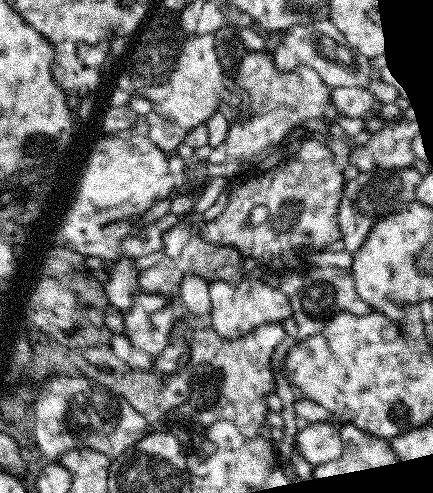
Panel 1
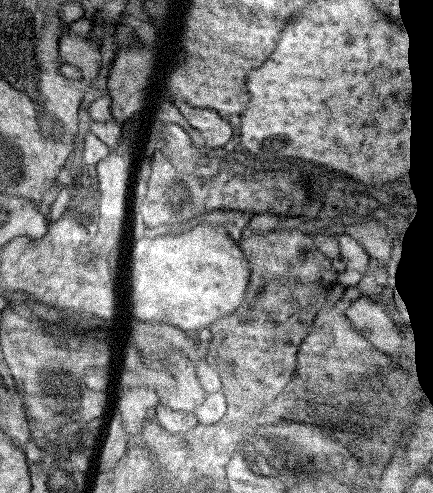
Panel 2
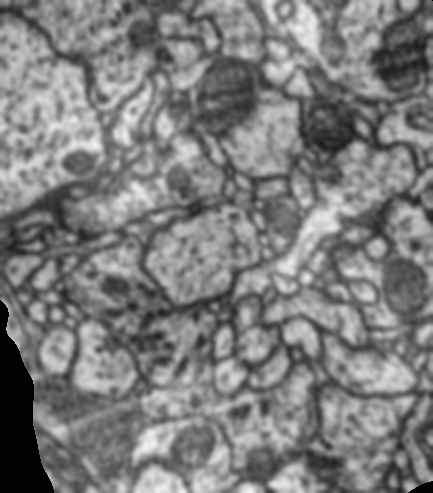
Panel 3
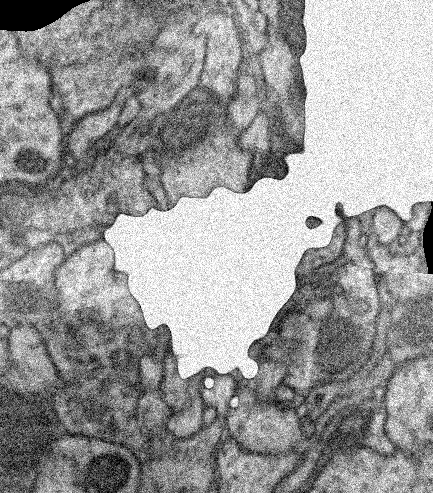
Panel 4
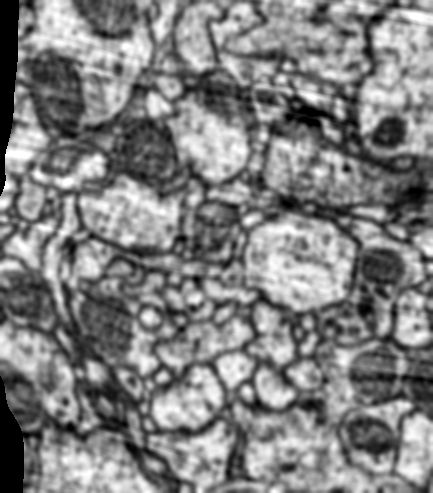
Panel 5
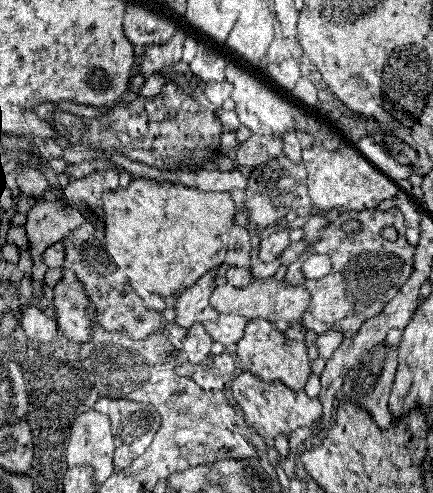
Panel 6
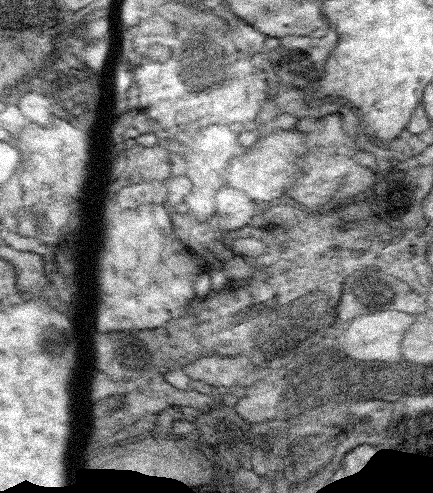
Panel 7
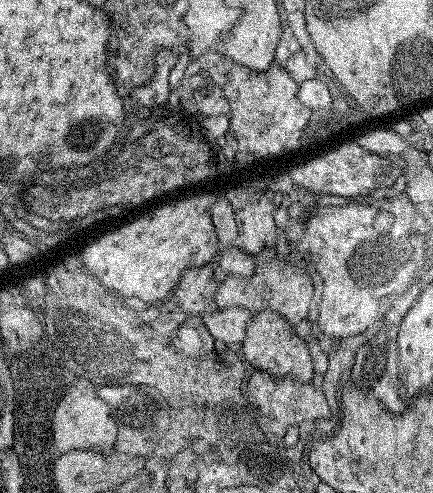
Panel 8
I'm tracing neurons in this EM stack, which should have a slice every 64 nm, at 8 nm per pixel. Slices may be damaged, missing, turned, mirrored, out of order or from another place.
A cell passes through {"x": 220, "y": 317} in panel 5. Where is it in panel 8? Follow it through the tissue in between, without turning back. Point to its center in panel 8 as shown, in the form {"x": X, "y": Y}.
{"x": 234, "y": 259}

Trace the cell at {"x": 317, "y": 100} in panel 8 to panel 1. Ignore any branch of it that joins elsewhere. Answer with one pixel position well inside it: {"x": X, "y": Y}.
{"x": 208, "y": 20}

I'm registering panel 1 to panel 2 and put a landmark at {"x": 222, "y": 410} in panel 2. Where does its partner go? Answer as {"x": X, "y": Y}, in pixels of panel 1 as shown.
{"x": 118, "y": 353}

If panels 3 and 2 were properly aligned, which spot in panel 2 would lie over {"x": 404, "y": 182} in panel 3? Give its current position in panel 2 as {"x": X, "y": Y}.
{"x": 16, "y": 278}

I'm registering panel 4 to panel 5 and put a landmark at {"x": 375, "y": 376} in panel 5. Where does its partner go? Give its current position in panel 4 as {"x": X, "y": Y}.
{"x": 88, "y": 411}

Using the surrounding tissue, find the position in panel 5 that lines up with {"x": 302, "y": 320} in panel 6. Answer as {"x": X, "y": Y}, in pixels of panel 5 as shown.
{"x": 157, "y": 364}

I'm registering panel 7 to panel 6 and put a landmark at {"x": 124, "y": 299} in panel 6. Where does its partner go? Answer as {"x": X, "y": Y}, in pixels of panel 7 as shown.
{"x": 174, "y": 334}

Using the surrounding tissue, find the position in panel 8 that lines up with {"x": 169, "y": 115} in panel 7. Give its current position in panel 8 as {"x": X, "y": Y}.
{"x": 316, "y": 240}

